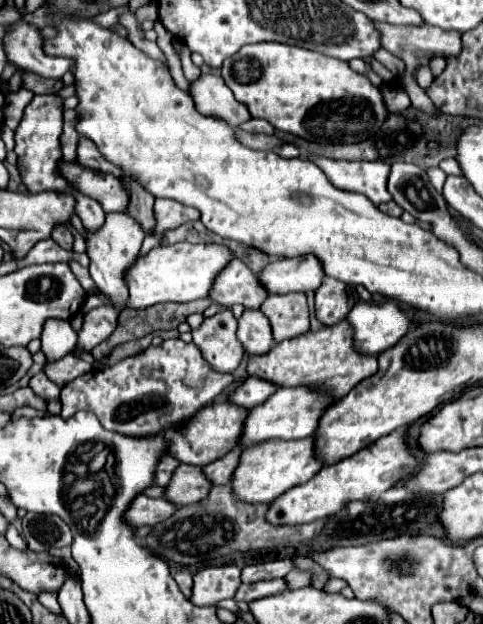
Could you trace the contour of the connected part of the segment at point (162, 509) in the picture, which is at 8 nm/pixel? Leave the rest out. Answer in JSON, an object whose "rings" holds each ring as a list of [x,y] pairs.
{"rings":[[[137,495],[133,503],[129,503],[123,519],[131,527],[141,527],[141,525],[155,525],[163,519],[167,519],[175,511],[173,503],[167,499],[151,499],[145,495]]]}

